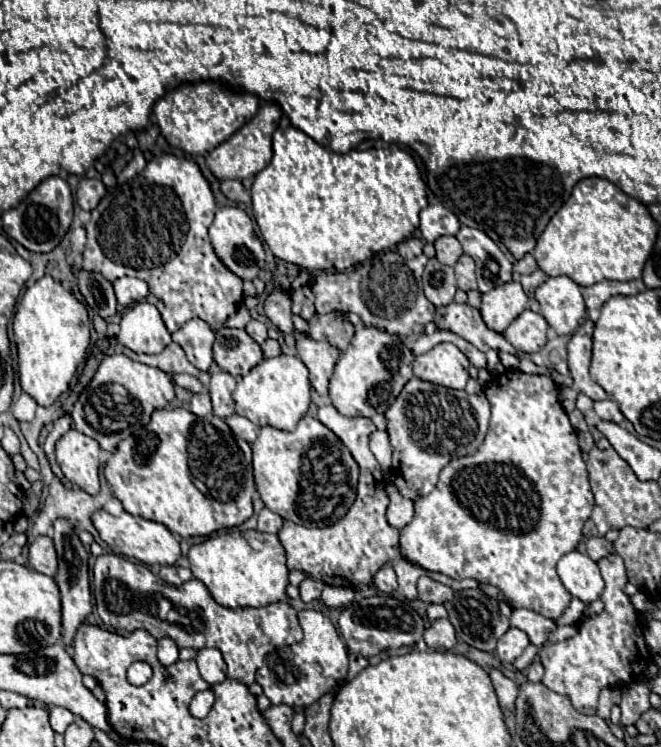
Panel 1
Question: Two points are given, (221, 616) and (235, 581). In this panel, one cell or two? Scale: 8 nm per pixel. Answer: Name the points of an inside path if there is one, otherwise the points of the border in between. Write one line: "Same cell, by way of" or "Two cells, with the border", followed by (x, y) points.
Two cells, with the border (193, 578), (203, 581), (213, 599), (223, 607), (231, 609), (236, 609), (237, 607), (261, 608), (267, 607), (271, 603), (287, 602)

